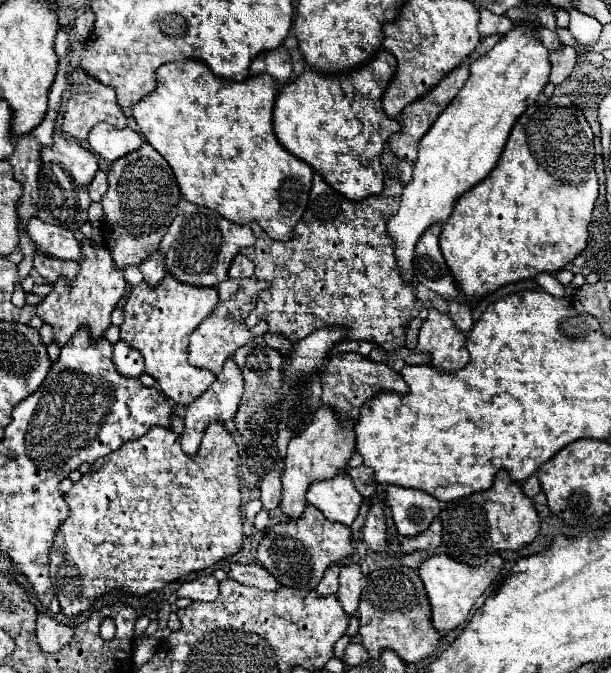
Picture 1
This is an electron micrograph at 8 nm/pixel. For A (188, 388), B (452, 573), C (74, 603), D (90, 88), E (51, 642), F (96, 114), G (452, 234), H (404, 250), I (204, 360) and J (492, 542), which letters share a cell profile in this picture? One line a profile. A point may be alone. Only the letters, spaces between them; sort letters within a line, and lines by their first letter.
A
B
C
D F
E
G
H
I
J

